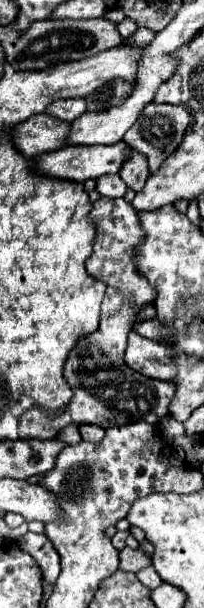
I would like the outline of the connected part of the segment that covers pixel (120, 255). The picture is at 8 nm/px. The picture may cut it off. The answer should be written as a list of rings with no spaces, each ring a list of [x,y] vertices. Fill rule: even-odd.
[[[102,197],[94,203],[92,217],[96,219],[96,239],[94,253],[86,261],[86,267],[90,269],[90,275],[94,279],[108,285],[100,325],[92,335],[82,337],[66,359],[64,379],[74,391],[70,403],[56,413],[44,411],[42,407],[28,409],[18,421],[20,439],[54,439],[66,425],[72,423],[94,423],[104,429],[112,425],[126,425],[132,421],[146,421],[156,425],[168,415],[168,403],[176,393],[176,385],[172,385],[170,381],[144,377],[124,363],[126,341],[130,331],[138,323],[138,313],[146,305],[152,305],[156,299],[156,289],[148,283],[148,279],[140,275],[140,271],[136,271],[136,263],[132,263],[132,251],[136,249],[136,243],[144,239],[138,213],[124,199]]]

